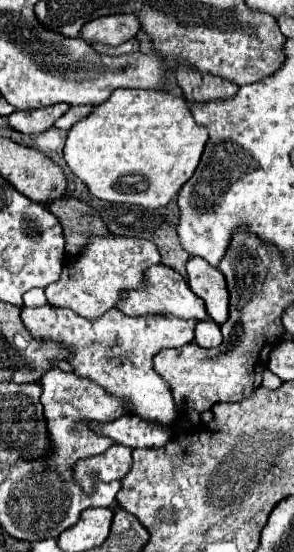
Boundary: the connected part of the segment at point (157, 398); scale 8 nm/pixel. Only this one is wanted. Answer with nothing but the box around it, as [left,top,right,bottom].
[22,305,196,425]

